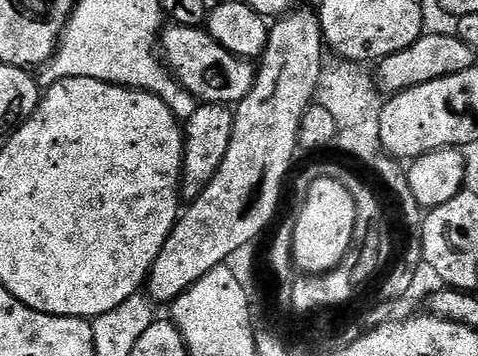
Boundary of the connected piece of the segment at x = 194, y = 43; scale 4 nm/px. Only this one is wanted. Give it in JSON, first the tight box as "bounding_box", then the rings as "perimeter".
{"bounding_box":[160,23,256,106],"perimeter":[[[175,23],[163,27],[160,56],[178,85],[203,104],[236,106],[244,98],[248,98],[256,79],[255,65],[224,50],[224,46],[213,40],[205,27],[189,28]]]}

